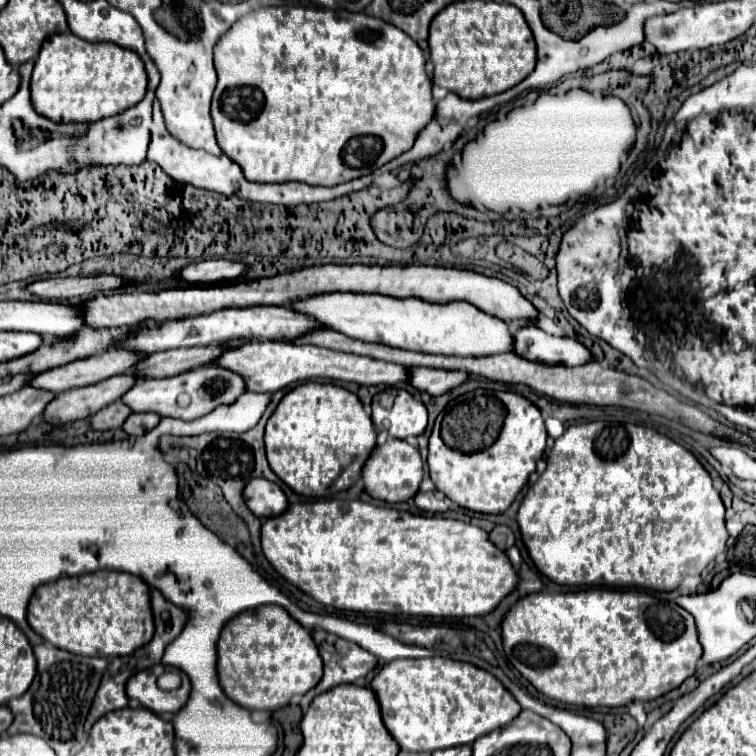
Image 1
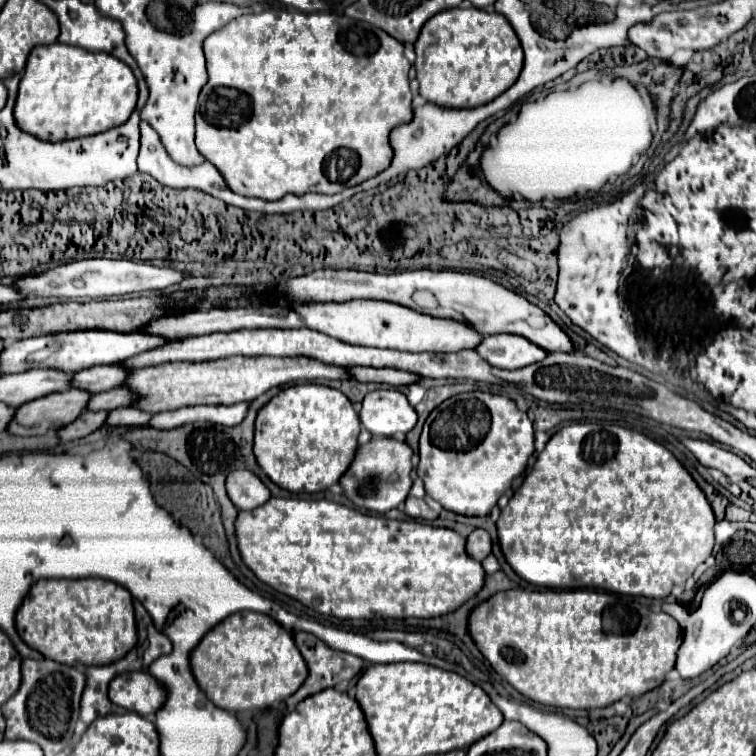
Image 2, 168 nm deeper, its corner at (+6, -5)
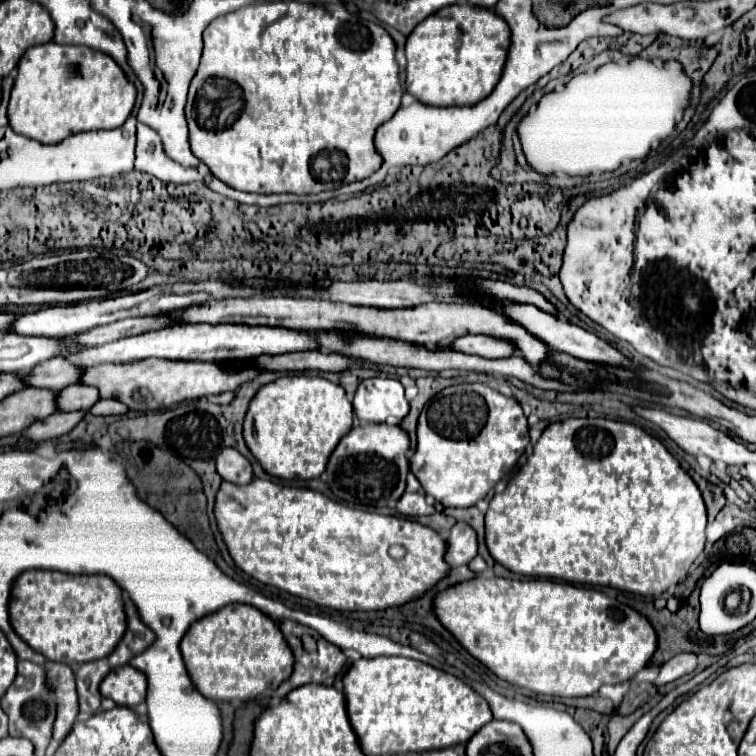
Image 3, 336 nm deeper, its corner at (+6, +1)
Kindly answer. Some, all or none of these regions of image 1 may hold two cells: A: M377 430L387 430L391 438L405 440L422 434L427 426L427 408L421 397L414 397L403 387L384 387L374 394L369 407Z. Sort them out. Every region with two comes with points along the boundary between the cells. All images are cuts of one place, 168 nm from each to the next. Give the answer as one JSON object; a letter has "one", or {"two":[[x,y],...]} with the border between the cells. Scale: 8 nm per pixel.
{"A":"one"}

